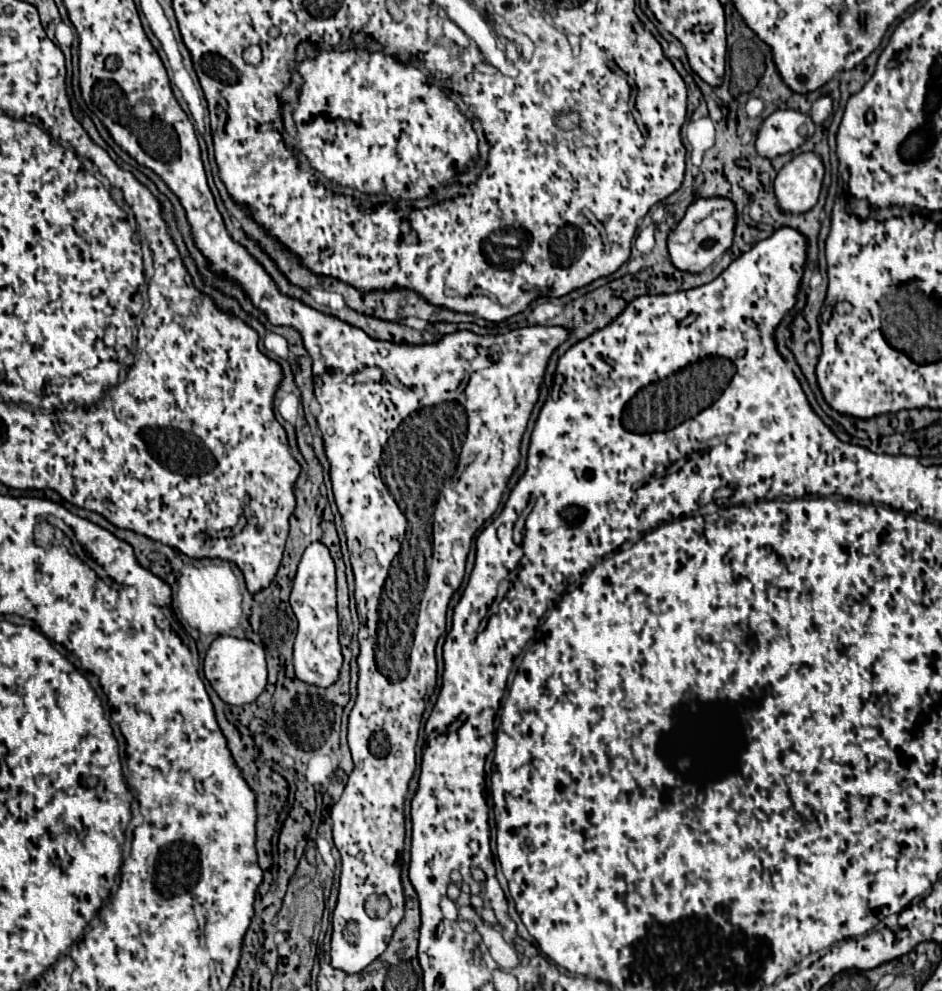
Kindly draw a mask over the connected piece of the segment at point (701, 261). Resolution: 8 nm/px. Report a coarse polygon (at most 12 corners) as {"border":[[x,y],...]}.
{"border":[[700,198],[668,236],[674,268],[700,274],[730,246],[734,204]]}

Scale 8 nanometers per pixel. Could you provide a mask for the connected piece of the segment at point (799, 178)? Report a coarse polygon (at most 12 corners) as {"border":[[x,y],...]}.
{"border":[[804,152],[776,176],[782,212],[814,208],[822,188],[822,160]]}

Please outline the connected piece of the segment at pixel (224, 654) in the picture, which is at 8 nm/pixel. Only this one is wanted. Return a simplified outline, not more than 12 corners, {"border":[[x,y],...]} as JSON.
{"border":[[216,638],[204,676],[226,704],[250,704],[266,686],[264,650]]}

